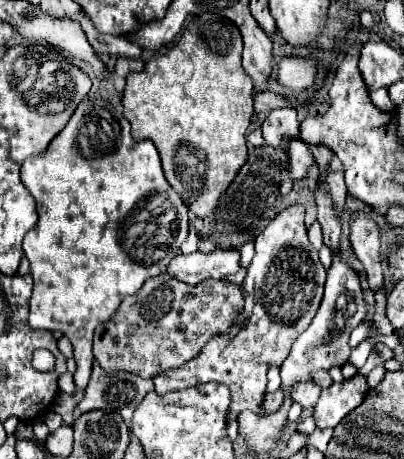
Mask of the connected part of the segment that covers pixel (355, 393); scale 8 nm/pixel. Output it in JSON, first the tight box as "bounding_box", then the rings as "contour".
{"bounding_box":[313,374,367,428],"contour":[[[357,374],[323,390],[313,414],[317,420],[317,428],[335,428],[351,410],[361,406],[361,400],[365,400],[367,390],[367,378]]]}

